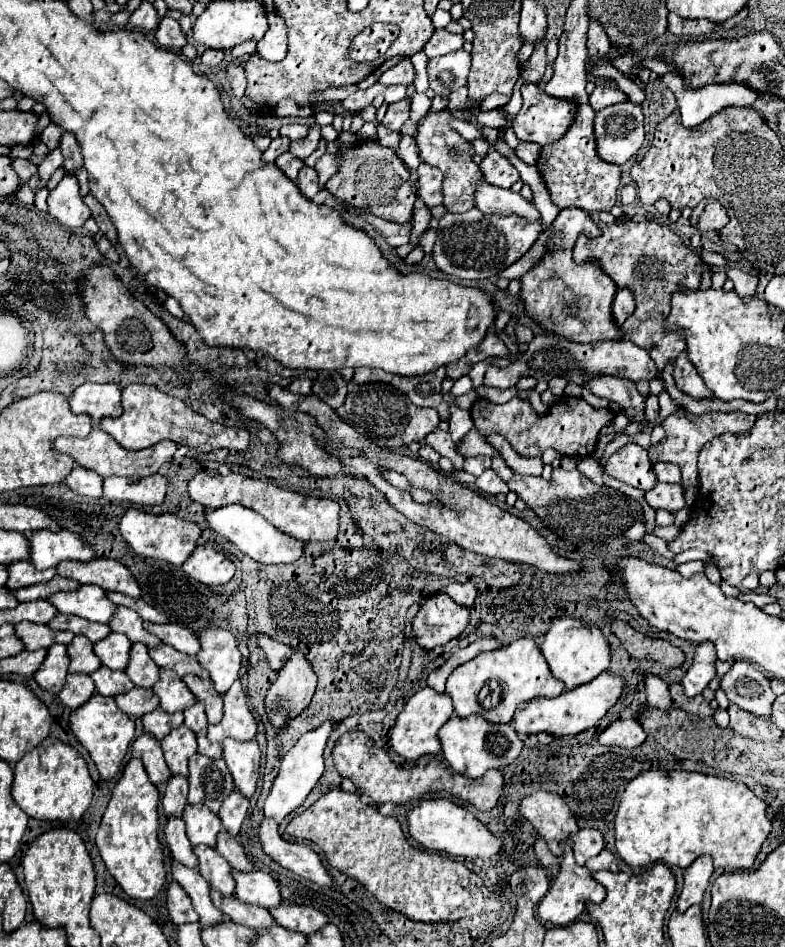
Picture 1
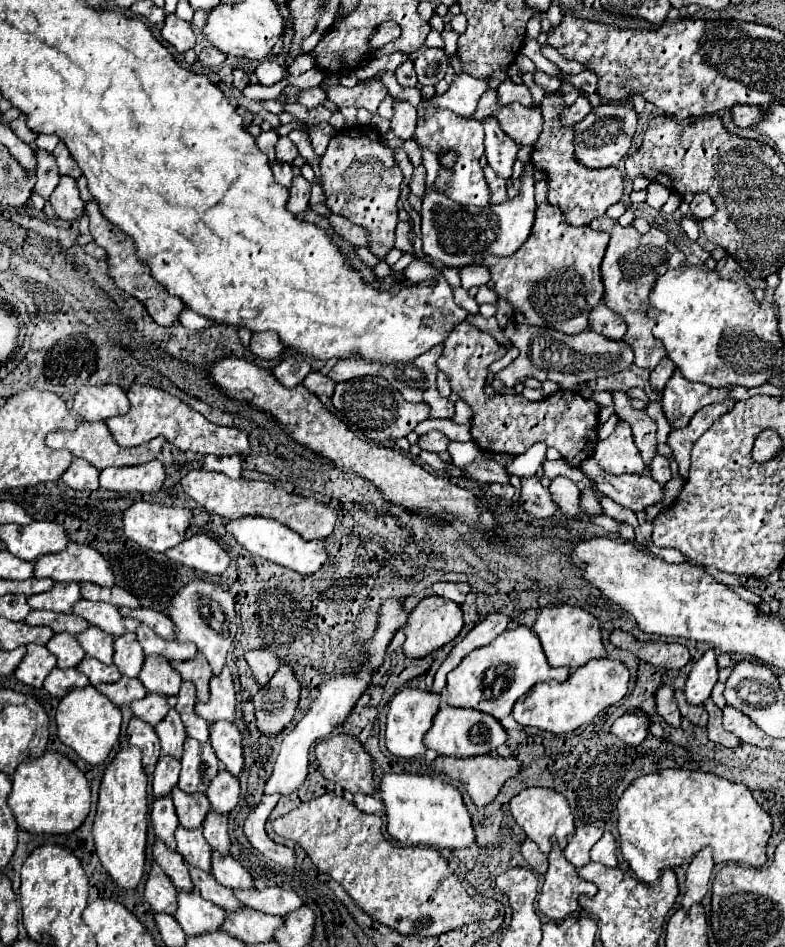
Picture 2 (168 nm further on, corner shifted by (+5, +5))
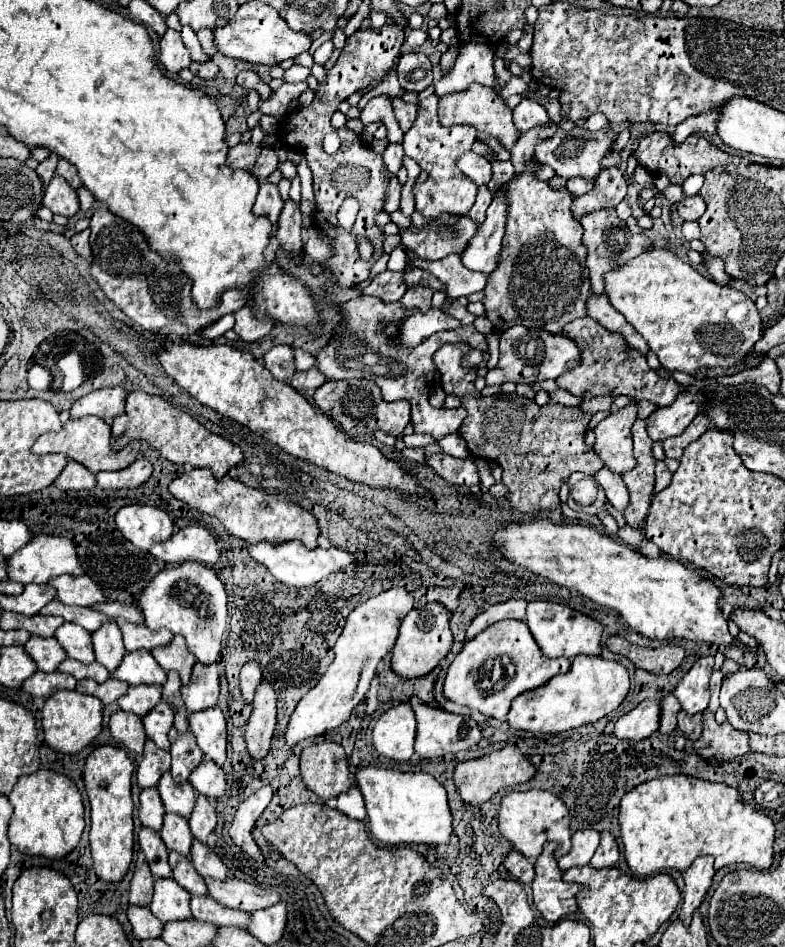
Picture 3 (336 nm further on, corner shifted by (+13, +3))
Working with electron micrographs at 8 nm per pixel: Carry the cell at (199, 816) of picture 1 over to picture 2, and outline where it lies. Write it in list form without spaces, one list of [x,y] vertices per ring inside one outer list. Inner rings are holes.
[[[174,788],[172,800],[174,800],[174,806],[176,806],[180,826],[186,828],[186,830],[200,828],[206,814],[210,812],[210,802],[204,794],[186,794],[186,792]]]

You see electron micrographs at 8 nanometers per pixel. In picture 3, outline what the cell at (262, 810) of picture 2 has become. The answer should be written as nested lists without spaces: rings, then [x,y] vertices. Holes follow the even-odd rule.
[[[262,786],[238,806],[230,826],[230,838],[238,848],[242,848],[242,852],[252,852],[252,840],[254,840],[252,828],[260,818],[260,814],[264,812],[264,808],[270,804],[270,800],[272,800],[272,786]]]

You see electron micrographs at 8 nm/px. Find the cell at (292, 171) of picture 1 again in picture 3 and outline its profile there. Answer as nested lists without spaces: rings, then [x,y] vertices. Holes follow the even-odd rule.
[[[262,182],[258,198],[256,198],[256,204],[254,204],[254,214],[256,216],[266,216],[272,222],[272,226],[276,226],[280,210],[282,210],[282,204],[284,202],[280,200],[278,186],[274,186],[270,182]]]

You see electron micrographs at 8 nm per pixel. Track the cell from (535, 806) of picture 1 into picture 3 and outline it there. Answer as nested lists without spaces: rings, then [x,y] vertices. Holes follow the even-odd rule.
[[[528,790],[528,792],[510,792],[502,798],[500,814],[498,814],[498,830],[510,840],[510,844],[522,852],[526,858],[538,858],[544,842],[556,840],[560,842],[560,856],[570,848],[570,818],[568,808],[558,800],[552,792],[546,790]]]

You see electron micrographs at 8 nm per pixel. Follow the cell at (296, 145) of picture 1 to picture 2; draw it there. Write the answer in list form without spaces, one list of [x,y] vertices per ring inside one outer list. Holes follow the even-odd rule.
[[[280,136],[278,144],[276,144],[276,160],[290,164],[298,154],[300,154],[300,152],[298,152],[296,144],[294,144],[288,136]]]

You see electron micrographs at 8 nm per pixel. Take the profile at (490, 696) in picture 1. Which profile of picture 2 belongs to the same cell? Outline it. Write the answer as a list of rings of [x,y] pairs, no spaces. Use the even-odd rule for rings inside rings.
[[[516,626],[502,632],[488,646],[472,650],[450,674],[448,674],[448,704],[456,708],[474,708],[502,720],[512,712],[514,702],[526,694],[534,684],[558,680],[564,682],[570,676],[568,668],[552,668],[546,662],[538,636],[526,628]]]

